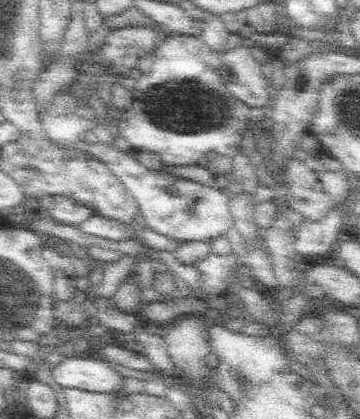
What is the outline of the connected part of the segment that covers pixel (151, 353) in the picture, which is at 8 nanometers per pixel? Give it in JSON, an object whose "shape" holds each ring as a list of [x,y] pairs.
{"shape":[[[143,323],[135,332],[132,339],[139,342],[143,352],[148,356],[150,363],[159,371],[173,371],[175,363],[171,360],[165,337],[149,333],[146,323]]]}

